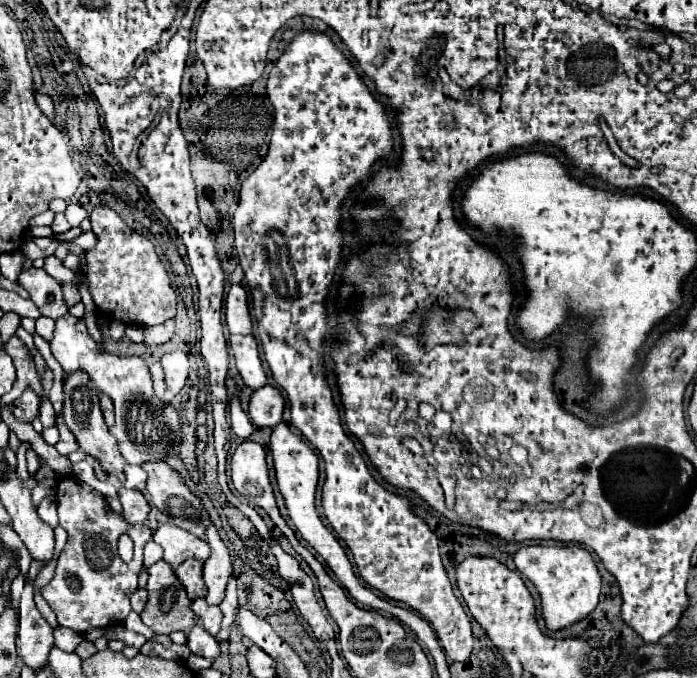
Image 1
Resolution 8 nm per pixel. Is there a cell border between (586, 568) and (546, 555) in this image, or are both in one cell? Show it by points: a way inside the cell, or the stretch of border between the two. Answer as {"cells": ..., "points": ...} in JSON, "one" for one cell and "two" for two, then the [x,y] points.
{"cells":"one","points":[[567,563]]}

